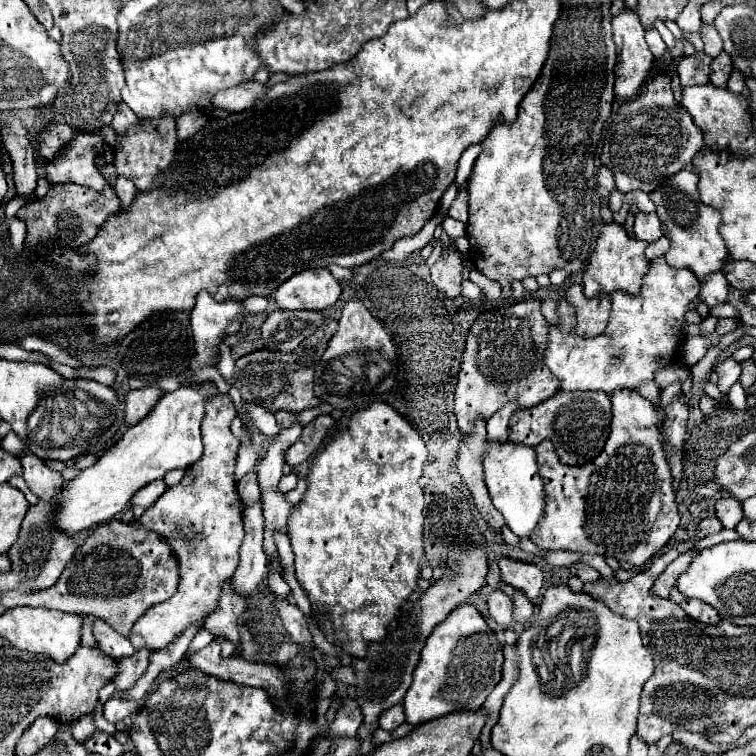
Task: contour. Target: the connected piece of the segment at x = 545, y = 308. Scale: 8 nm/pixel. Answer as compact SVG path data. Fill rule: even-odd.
M552 299L542 301L542 315L546 317L546 321L550 321L550 323L556 325L556 321L558 321L558 315L556 315L556 301L552 301Z

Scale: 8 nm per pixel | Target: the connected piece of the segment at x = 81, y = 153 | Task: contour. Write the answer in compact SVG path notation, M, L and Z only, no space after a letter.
M80 133L70 141L70 147L46 163L46 179L50 183L78 183L102 191L106 180L97 167L90 167L102 151L104 139L98 133Z

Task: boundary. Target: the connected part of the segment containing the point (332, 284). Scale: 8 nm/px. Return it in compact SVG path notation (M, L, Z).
M328 269L302 271L302 275L290 277L276 291L276 303L280 309L326 309L340 299L340 281L332 277Z

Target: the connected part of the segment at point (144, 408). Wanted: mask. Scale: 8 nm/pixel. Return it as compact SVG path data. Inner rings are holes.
M156 387L128 391L126 393L126 423L128 425L140 423L142 417L146 417L146 413L150 413L154 409L154 403L158 403L158 399L162 395L164 395L164 391L160 391Z

